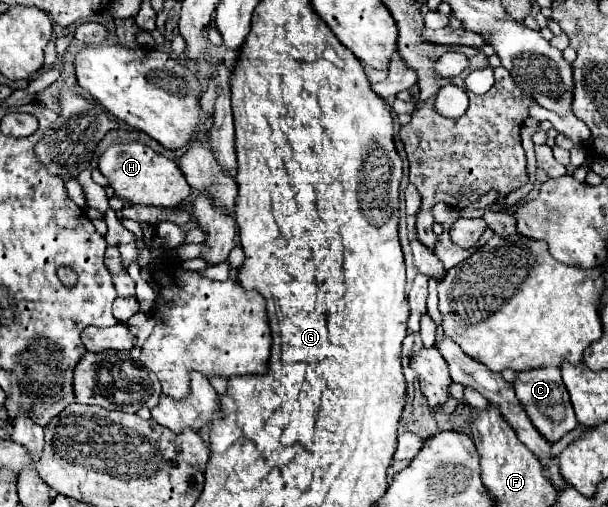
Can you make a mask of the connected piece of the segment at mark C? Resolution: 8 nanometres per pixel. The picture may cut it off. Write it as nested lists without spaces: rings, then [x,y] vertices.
[[[541,367],[541,369],[529,369],[529,371],[521,371],[517,373],[515,381],[515,395],[517,399],[523,403],[529,419],[533,421],[533,425],[537,427],[537,431],[541,431],[541,435],[555,443],[559,441],[565,433],[573,431],[579,423],[575,419],[573,407],[571,407],[571,399],[569,393],[561,381],[561,373],[557,367]]]

